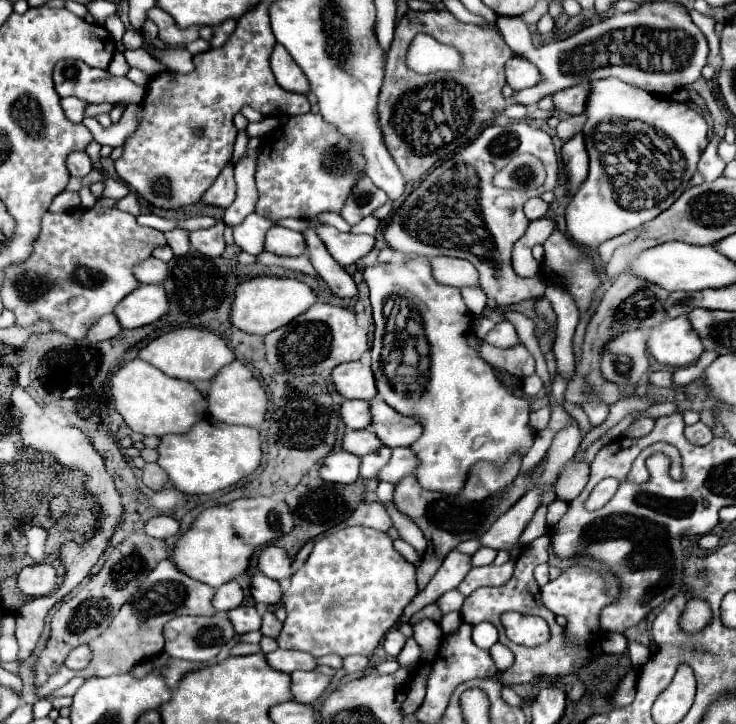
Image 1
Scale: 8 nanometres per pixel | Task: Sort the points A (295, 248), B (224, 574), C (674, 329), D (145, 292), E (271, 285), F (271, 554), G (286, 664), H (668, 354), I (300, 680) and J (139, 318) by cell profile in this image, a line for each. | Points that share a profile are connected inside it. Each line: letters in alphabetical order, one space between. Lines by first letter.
A
B
C H
D J
E
F
G
I

